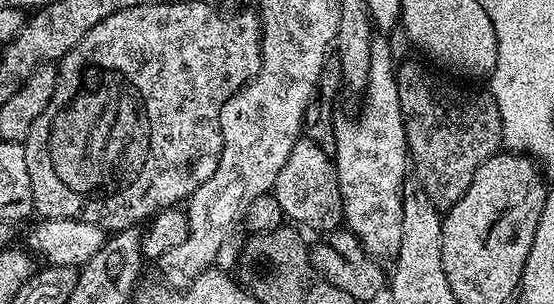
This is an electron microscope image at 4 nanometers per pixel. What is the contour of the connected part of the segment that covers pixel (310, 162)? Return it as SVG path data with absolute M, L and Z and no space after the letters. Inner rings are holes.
M300 137L290 151L289 158L277 174L271 194L282 208L286 219L320 232L334 231L344 221L342 196L334 159L315 142Z

